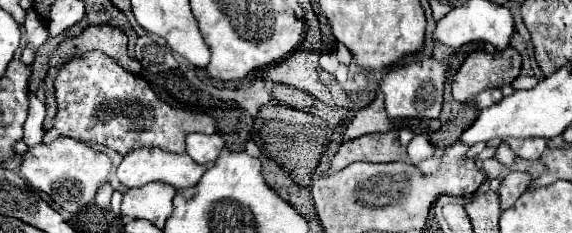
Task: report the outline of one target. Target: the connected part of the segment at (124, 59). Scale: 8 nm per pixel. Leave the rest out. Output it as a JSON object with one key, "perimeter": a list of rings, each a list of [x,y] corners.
{"perimeter":[[[90,25],[90,27],[86,27],[78,37],[66,39],[66,41],[62,41],[62,43],[58,45],[58,49],[56,49],[56,51],[52,53],[52,57],[50,57],[50,69],[48,69],[48,75],[46,75],[46,79],[44,79],[44,87],[46,87],[46,119],[44,119],[44,129],[50,129],[50,127],[52,127],[52,119],[54,119],[54,115],[56,115],[56,99],[54,99],[54,85],[52,85],[52,81],[54,81],[56,73],[58,73],[58,69],[62,67],[62,63],[66,63],[72,55],[80,55],[80,53],[88,53],[88,51],[102,51],[102,53],[110,55],[112,59],[116,59],[126,71],[138,75],[138,73],[142,71],[142,65],[140,65],[140,61],[128,57],[126,45],[128,45],[128,37],[126,37],[120,29],[114,29],[114,27],[110,27],[110,25]]]}

